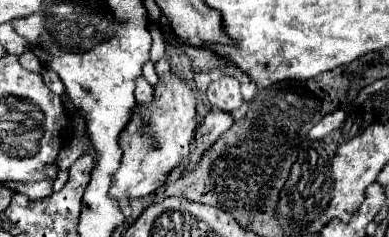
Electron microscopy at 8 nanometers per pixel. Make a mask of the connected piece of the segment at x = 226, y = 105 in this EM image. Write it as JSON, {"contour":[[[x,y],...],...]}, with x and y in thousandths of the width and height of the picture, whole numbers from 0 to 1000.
{"contour":[[[568,321],[563,338],[537,354],[537,430],[553,464],[594,473],[625,447],[625,414],[614,388],[614,338],[599,321]]]}

